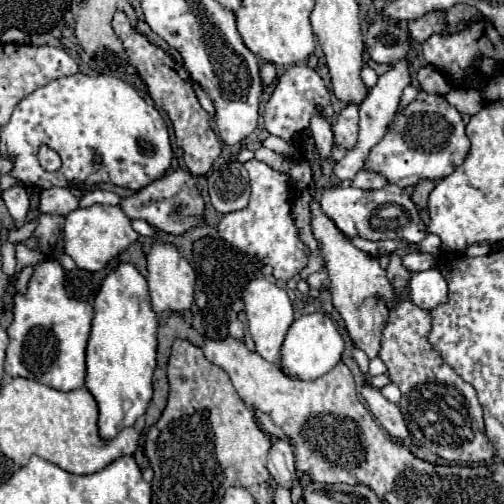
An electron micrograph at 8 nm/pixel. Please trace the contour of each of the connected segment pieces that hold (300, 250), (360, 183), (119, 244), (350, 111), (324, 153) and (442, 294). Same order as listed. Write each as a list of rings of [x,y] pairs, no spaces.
[[[248,161],[244,163],[250,175],[250,201],[248,207],[240,211],[226,213],[218,223],[218,235],[230,243],[234,249],[256,255],[262,263],[274,267],[274,277],[280,281],[292,279],[302,267],[306,267],[306,245],[298,237],[298,229],[292,217],[294,205],[294,183],[284,171],[276,171],[264,163]]]
[[[360,171],[354,179],[352,179],[352,187],[358,187],[358,189],[382,189],[386,185],[386,179],[384,175],[376,173],[376,171]]]
[[[92,205],[92,207],[78,207],[66,215],[64,225],[64,253],[74,259],[78,269],[86,271],[100,271],[106,263],[124,251],[130,243],[138,239],[138,233],[132,229],[128,215],[120,207],[112,205]]]
[[[346,105],[340,117],[334,121],[334,141],[336,145],[352,149],[356,145],[356,137],[358,137],[358,107]]]
[[[314,117],[312,123],[310,123],[310,131],[312,131],[314,145],[316,145],[316,151],[318,151],[320,159],[328,159],[330,157],[330,151],[334,147],[330,123],[324,121],[324,117]]]
[[[434,267],[422,273],[412,273],[410,299],[422,309],[434,309],[448,299],[448,283],[444,275]]]

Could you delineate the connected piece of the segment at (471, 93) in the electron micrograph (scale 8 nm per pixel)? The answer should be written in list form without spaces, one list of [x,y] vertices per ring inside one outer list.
[[[452,87],[450,93],[446,95],[446,101],[450,105],[454,105],[462,115],[474,115],[474,113],[478,113],[484,107],[480,91],[476,91],[476,89]]]

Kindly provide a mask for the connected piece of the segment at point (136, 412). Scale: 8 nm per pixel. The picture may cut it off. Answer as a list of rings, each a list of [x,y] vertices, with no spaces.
[[[118,263],[118,267],[102,279],[100,291],[94,299],[92,333],[86,349],[86,387],[100,407],[98,429],[102,439],[116,437],[120,429],[134,425],[136,419],[144,415],[148,401],[152,399],[152,373],[156,369],[156,331],[158,315],[152,313],[152,303],[148,301],[148,283],[144,275],[132,263]]]

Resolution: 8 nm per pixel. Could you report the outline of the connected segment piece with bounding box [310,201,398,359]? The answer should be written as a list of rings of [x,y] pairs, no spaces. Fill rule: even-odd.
[[[312,201],[310,209],[312,209],[312,231],[316,241],[322,243],[322,257],[324,257],[324,263],[328,265],[328,275],[332,281],[330,293],[332,293],[334,307],[342,315],[346,323],[346,331],[350,339],[354,341],[354,345],[362,349],[368,355],[368,359],[374,359],[380,353],[380,345],[382,345],[380,337],[390,313],[388,303],[392,303],[398,295],[392,289],[392,285],[388,285],[384,269],[378,265],[376,257],[348,243],[344,233],[338,231],[336,225],[320,211],[318,201]]]

